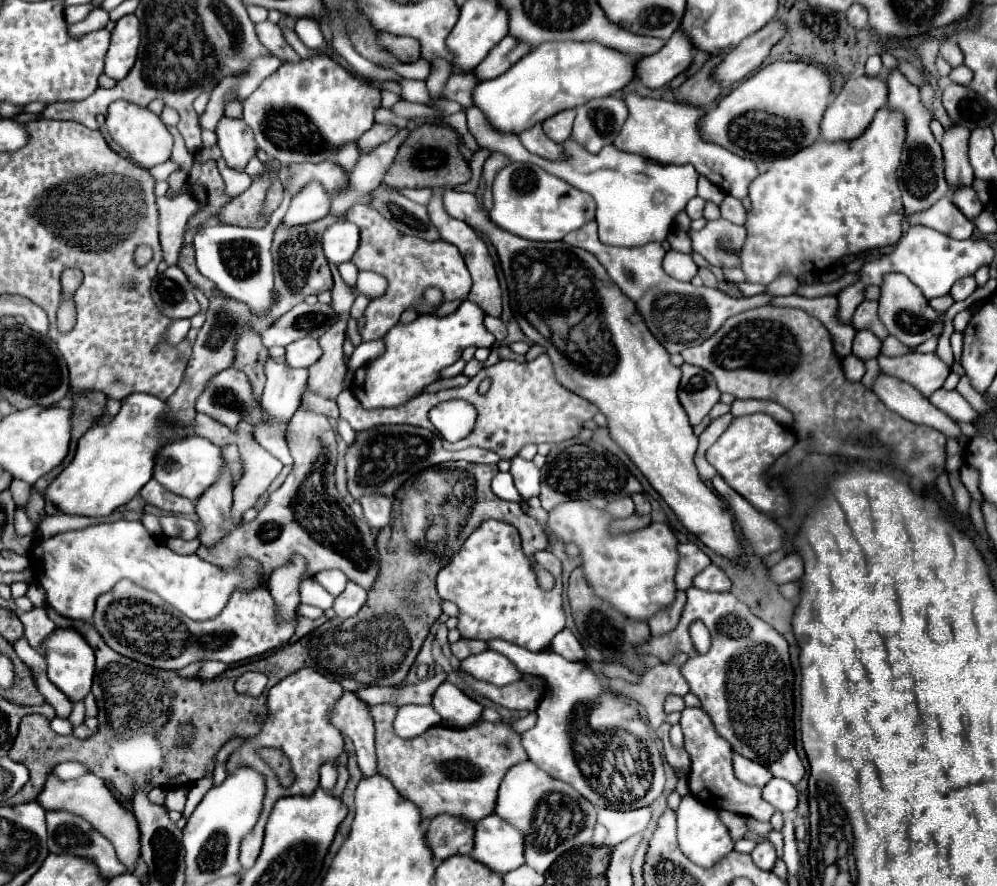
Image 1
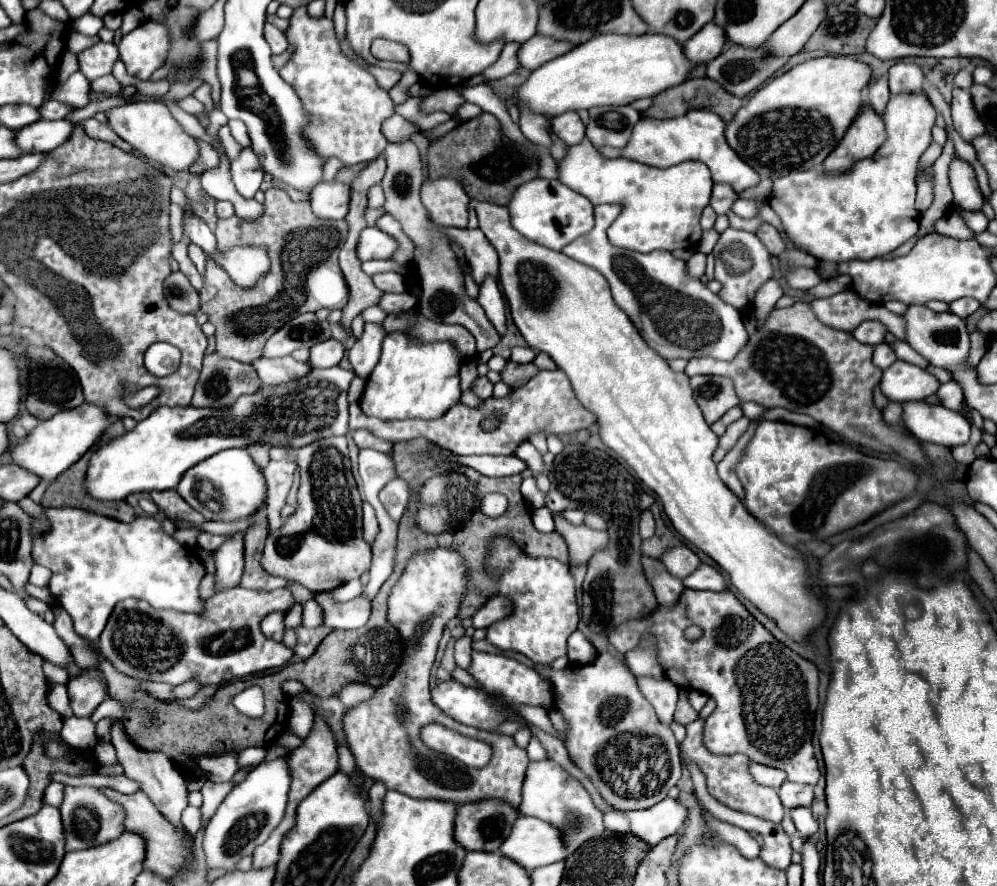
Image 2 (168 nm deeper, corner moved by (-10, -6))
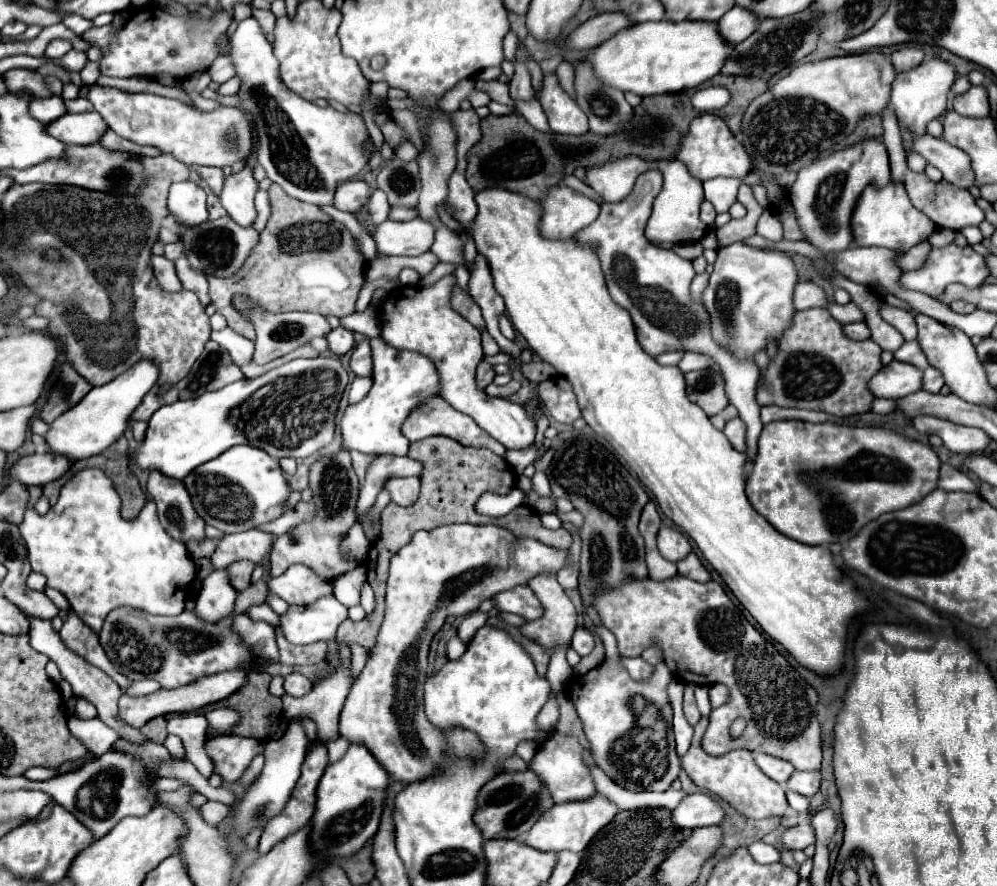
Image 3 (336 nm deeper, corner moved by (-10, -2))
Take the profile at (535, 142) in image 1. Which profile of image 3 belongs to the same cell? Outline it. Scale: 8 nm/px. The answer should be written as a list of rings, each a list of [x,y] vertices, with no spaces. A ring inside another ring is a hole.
[[[523,62],[515,64],[515,76],[509,82],[509,90],[511,90],[511,98],[513,100],[531,100],[533,98],[531,76],[529,76],[527,68],[523,66]]]

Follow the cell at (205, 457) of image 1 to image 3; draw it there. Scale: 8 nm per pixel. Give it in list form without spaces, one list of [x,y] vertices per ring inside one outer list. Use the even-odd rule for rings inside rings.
[[[251,446],[229,448],[221,456],[195,468],[195,472],[191,472],[183,484],[191,494],[197,514],[223,534],[245,532],[255,524],[263,524],[281,516],[285,500],[291,492],[277,460]]]

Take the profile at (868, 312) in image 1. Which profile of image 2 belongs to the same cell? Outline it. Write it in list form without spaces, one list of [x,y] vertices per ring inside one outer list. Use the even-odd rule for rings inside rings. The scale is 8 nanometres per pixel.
[[[869,320],[869,322],[861,322],[853,332],[855,340],[863,342],[863,344],[881,344],[885,340],[885,334],[887,334],[887,328],[877,322],[877,320]]]

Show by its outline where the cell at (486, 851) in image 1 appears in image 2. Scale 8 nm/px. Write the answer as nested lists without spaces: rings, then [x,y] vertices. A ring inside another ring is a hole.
[[[521,816],[509,838],[501,844],[501,854],[533,870],[551,862],[561,862],[569,856],[563,834],[555,826],[539,818]]]

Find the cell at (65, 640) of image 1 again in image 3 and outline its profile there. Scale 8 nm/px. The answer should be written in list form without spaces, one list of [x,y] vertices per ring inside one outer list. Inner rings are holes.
[[[77,698],[77,702],[75,702],[75,714],[77,714],[79,718],[95,718],[95,716],[97,716],[97,710],[95,710],[95,706],[93,706],[91,702],[87,702],[85,698]]]

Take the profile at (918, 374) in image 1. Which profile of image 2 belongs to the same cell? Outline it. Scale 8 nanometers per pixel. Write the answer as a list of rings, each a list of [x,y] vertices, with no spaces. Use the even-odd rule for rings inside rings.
[[[897,360],[887,370],[883,370],[883,378],[879,384],[883,396],[887,396],[893,402],[911,402],[911,400],[923,400],[937,392],[939,382],[929,372],[921,370],[915,364]]]

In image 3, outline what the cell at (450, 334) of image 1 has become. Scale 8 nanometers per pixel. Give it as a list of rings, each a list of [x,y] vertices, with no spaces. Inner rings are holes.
[[[381,336],[371,338],[371,348],[373,348],[373,386],[369,394],[357,402],[347,406],[343,418],[341,418],[341,434],[343,434],[343,448],[345,450],[359,450],[363,454],[395,454],[395,456],[405,456],[409,450],[409,440],[401,434],[401,424],[403,420],[411,414],[413,408],[421,406],[429,398],[439,396],[441,392],[441,378],[437,372],[437,366],[433,360],[419,352],[409,352],[409,350],[397,350],[383,342]]]

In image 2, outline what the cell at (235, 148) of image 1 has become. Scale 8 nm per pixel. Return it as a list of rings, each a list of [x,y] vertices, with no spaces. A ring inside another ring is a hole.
[[[245,148],[237,160],[231,162],[231,180],[243,198],[253,198],[263,182],[263,168],[257,154]]]

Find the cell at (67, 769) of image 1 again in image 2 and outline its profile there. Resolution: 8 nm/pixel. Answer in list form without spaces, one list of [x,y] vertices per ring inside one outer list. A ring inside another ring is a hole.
[[[51,782],[49,788],[43,792],[43,804],[47,806],[61,806],[61,800],[63,800],[63,784],[59,782]]]

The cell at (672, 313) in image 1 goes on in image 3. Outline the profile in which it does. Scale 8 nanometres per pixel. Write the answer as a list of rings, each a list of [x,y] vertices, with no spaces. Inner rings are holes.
[[[647,170],[643,172],[633,192],[615,204],[601,204],[601,214],[593,224],[583,228],[577,236],[573,236],[575,242],[589,244],[597,252],[601,260],[601,268],[607,280],[609,294],[615,304],[625,308],[635,324],[635,330],[639,332],[639,344],[647,354],[653,358],[665,352],[697,352],[697,354],[709,354],[723,372],[723,378],[727,382],[727,398],[729,402],[739,410],[739,418],[747,424],[747,462],[751,462],[757,454],[757,438],[761,434],[761,418],[759,418],[759,404],[755,400],[755,388],[759,382],[759,368],[751,358],[737,358],[727,348],[719,346],[711,334],[711,322],[701,320],[705,316],[705,310],[701,304],[693,302],[689,292],[689,282],[695,276],[695,270],[689,260],[677,256],[673,250],[659,248],[645,240],[641,232],[641,218],[649,218],[651,204],[655,196],[661,190],[661,172],[659,170]]]

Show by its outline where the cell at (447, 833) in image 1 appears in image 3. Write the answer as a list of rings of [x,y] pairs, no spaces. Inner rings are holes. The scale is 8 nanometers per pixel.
[[[515,772],[515,774],[499,774],[493,780],[489,780],[477,794],[477,812],[473,816],[473,822],[481,828],[483,838],[505,838],[505,840],[519,840],[525,836],[535,824],[535,820],[545,812],[545,808],[551,808],[551,798],[547,792],[543,792],[543,784],[539,784],[539,778],[531,772]]]

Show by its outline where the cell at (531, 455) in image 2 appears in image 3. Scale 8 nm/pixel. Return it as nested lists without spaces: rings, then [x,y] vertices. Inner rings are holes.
[[[449,274],[431,288],[399,286],[391,290],[391,296],[387,296],[381,306],[381,336],[387,344],[399,350],[413,350],[435,360],[443,380],[441,398],[477,420],[479,426],[505,444],[507,450],[529,448],[535,440],[535,424],[529,420],[523,406],[503,398],[491,398],[475,384],[475,368],[483,360],[481,332],[449,306],[451,284],[455,284],[455,276]]]

